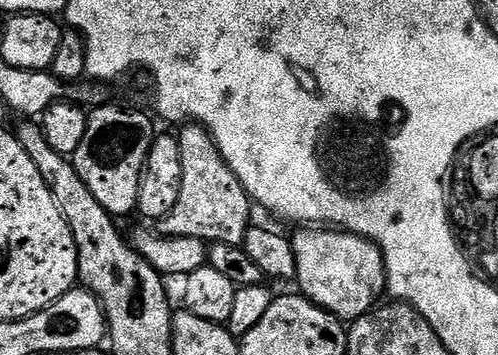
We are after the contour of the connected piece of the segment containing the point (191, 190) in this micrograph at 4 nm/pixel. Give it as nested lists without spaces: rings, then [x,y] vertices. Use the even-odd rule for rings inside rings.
[[[188,123],[176,142],[182,154],[182,183],[178,191],[178,203],[160,222],[158,231],[164,237],[193,237],[205,243],[221,241],[231,245],[243,245],[246,231],[253,224],[254,202],[242,187],[238,175],[230,171],[222,151],[206,129],[195,123]]]

